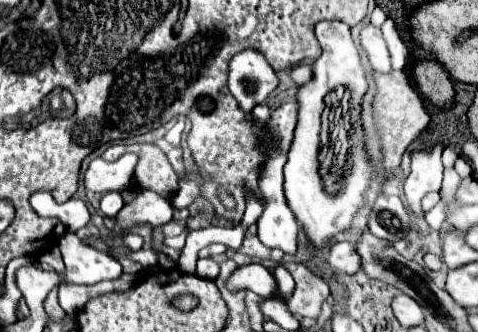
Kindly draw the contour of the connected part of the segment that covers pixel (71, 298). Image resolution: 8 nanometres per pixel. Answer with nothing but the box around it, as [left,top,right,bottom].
[58,273,136,315]

